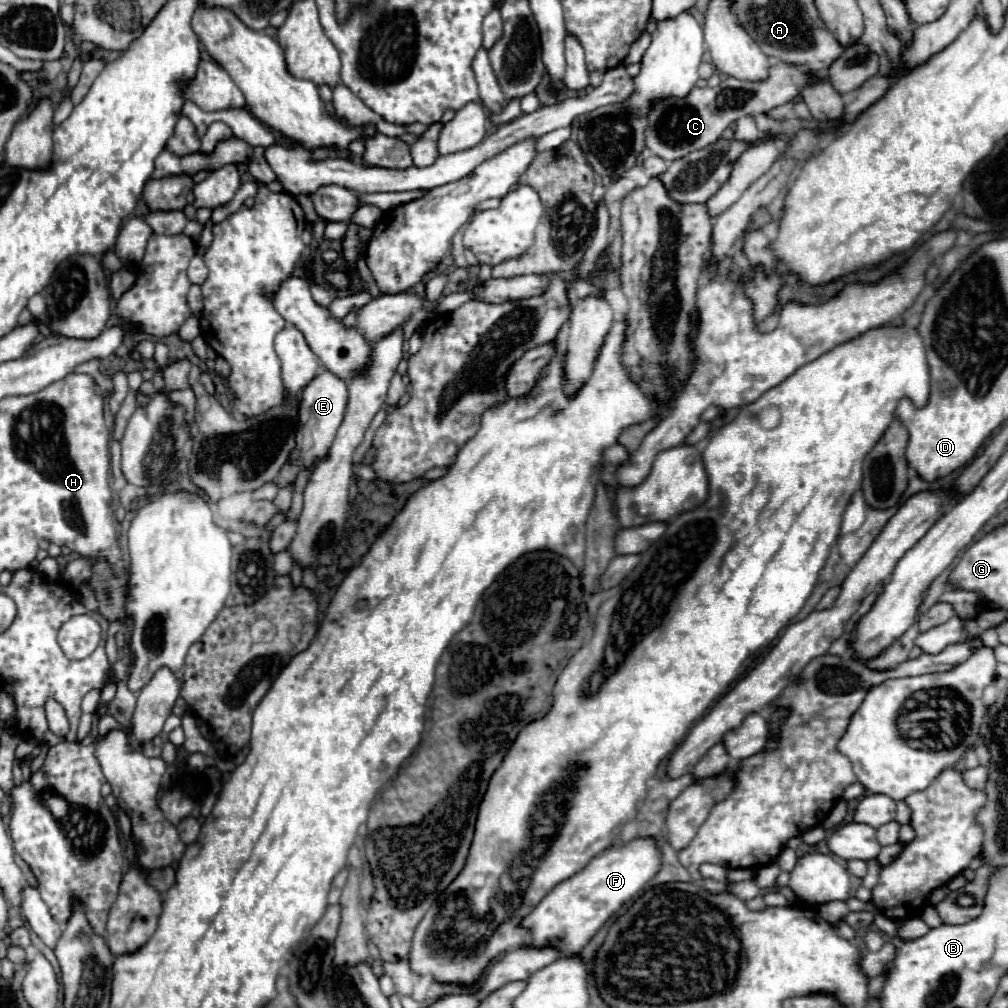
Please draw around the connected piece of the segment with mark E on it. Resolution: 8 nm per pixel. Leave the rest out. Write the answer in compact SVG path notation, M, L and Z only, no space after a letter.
M322 370L320 374L316 374L316 378L302 390L300 430L296 432L296 450L292 450L292 458L284 466L284 470L280 470L276 478L278 486L294 484L296 474L304 466L310 466L316 458L324 458L324 454L328 454L328 448L336 436L336 430L344 420L346 406L348 406L348 382L332 374L330 370Z

